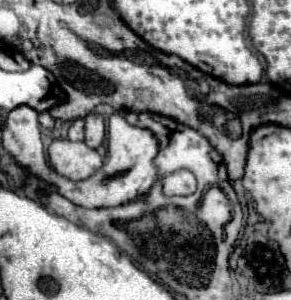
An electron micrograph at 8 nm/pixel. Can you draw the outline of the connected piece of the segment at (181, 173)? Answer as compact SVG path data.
M176 170L170 176L162 176L166 196L190 196L196 192L198 182L190 170Z

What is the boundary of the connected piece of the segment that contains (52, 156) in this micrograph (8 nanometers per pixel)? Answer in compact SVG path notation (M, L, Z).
M54 140L48 148L48 160L68 180L86 180L102 166L102 156L96 150L72 140Z

